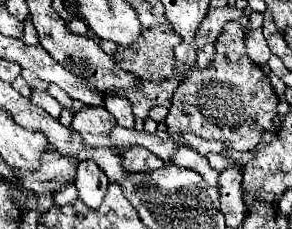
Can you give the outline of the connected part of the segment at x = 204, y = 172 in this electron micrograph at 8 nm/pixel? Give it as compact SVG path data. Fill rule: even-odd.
M180 145L180 149L172 157L172 163L178 165L178 167L186 167L186 169L198 171L208 185L216 185L218 187L220 173L216 169L212 169L210 163L208 163L208 159L204 155L200 155L200 153L196 153L194 149Z

